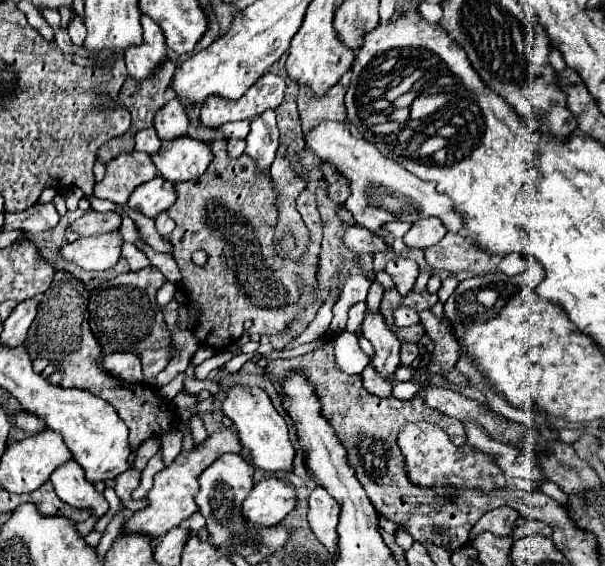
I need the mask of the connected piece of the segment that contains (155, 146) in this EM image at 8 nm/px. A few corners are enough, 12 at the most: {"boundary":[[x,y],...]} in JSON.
{"boundary":[[153,128],[137,132],[135,150],[155,154],[161,140]]}

